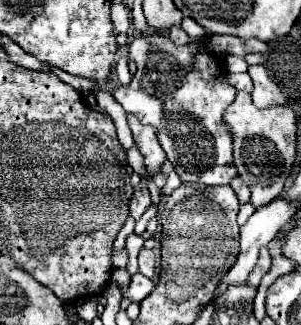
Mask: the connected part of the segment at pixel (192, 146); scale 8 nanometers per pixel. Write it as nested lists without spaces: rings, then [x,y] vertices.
[[[140,35],[130,43],[130,59],[136,61],[138,71],[128,87],[116,87],[112,97],[124,107],[124,111],[134,113],[140,123],[154,125],[158,129],[158,139],[166,157],[174,165],[182,183],[204,183],[204,185],[230,185],[236,177],[236,167],[232,163],[232,131],[222,121],[224,111],[236,97],[236,89],[224,81],[222,57],[208,53],[206,41],[190,41],[184,47],[174,45],[166,35]]]

